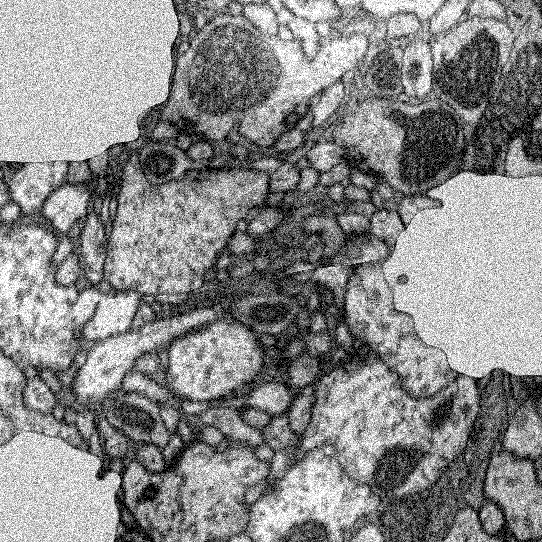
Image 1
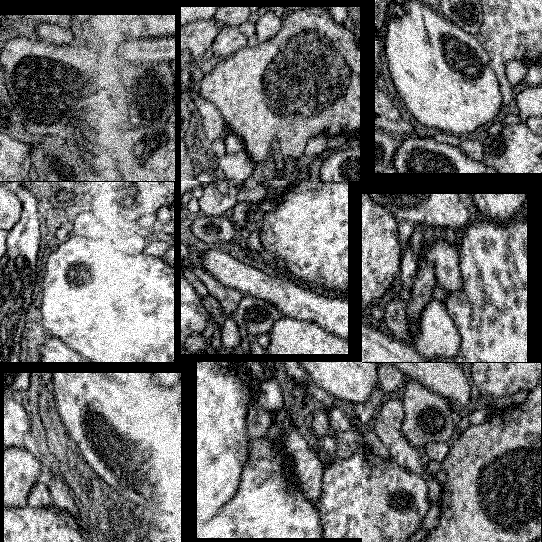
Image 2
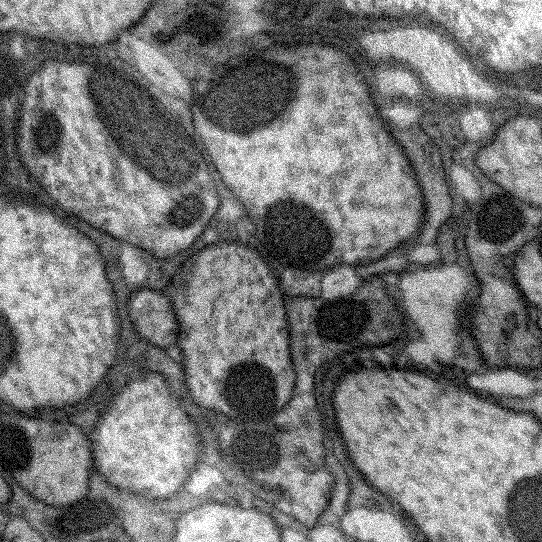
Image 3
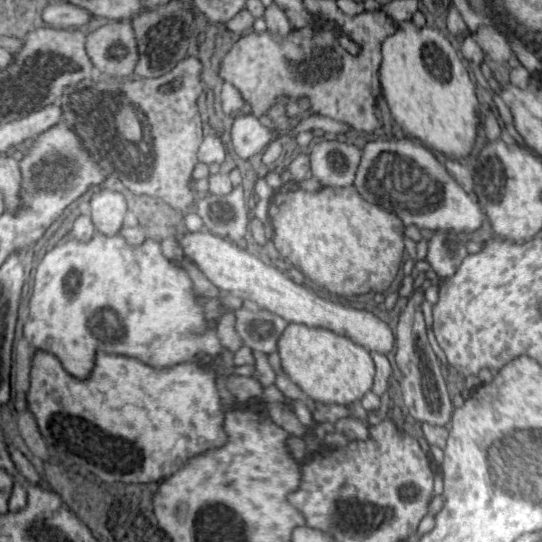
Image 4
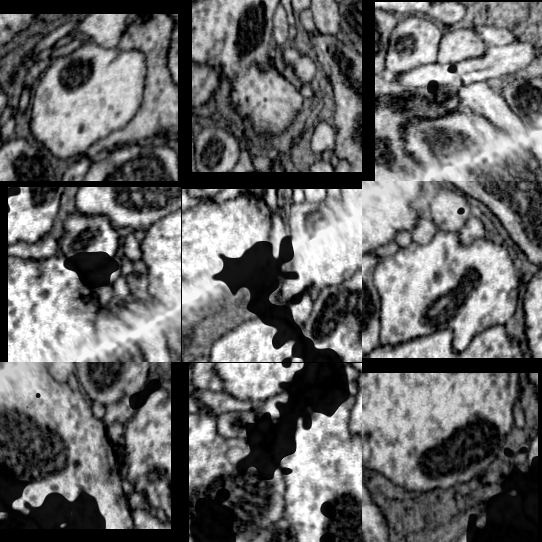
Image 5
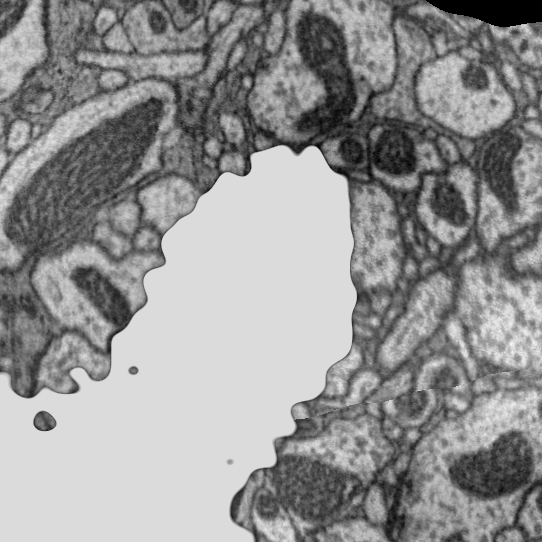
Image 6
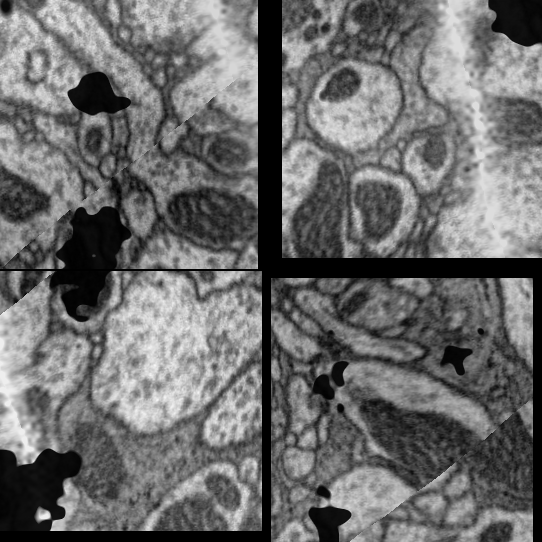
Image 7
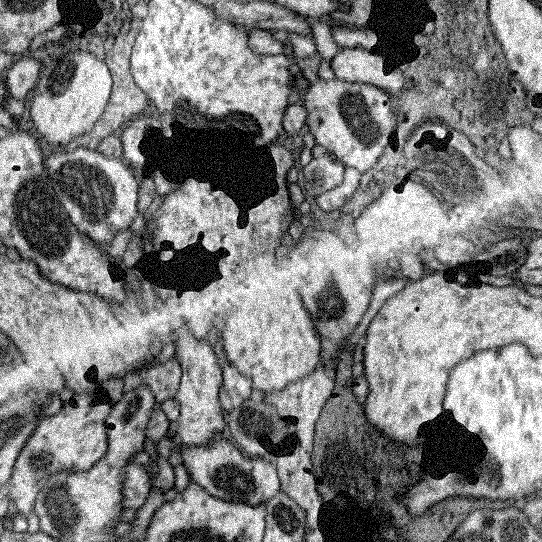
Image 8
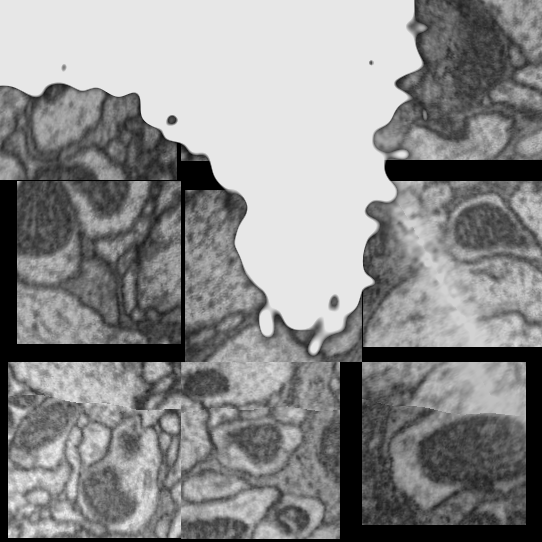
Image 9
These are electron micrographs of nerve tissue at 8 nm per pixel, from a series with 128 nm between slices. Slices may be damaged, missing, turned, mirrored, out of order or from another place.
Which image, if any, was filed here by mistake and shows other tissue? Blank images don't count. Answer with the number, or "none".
3

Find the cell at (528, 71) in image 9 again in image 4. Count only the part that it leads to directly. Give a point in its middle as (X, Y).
(3, 168)

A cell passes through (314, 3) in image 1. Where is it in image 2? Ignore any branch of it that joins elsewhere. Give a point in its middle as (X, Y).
(197, 36)

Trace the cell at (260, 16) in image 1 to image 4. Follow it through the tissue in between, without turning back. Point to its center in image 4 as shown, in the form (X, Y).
(276, 21)

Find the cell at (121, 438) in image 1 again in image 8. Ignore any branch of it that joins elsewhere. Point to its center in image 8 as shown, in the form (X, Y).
(159, 428)

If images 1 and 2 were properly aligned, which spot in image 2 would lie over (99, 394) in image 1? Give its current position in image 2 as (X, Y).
(461, 407)

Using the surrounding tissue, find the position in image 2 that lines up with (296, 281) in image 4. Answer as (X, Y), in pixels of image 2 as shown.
(282, 277)

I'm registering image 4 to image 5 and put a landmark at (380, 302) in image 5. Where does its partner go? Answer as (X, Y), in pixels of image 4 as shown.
(170, 313)

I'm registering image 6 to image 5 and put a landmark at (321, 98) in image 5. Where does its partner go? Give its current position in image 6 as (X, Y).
(231, 95)

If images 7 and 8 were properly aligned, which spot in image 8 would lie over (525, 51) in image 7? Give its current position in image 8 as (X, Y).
(237, 61)

